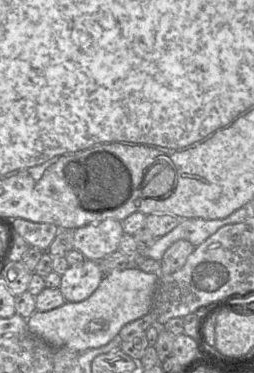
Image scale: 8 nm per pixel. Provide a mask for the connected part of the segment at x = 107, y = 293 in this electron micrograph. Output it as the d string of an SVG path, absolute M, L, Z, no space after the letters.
M134 266L104 274L97 289L87 299L77 303L65 302L47 312L35 311L26 320L26 331L53 347L76 353L100 348L115 338L126 324L151 311L158 280L158 273L144 272Z

